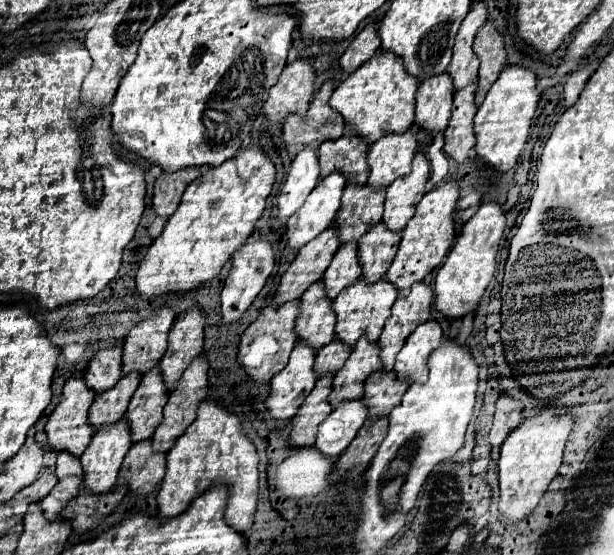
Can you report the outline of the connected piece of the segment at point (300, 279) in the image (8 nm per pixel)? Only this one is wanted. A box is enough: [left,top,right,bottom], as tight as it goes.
[274,226,340,304]

